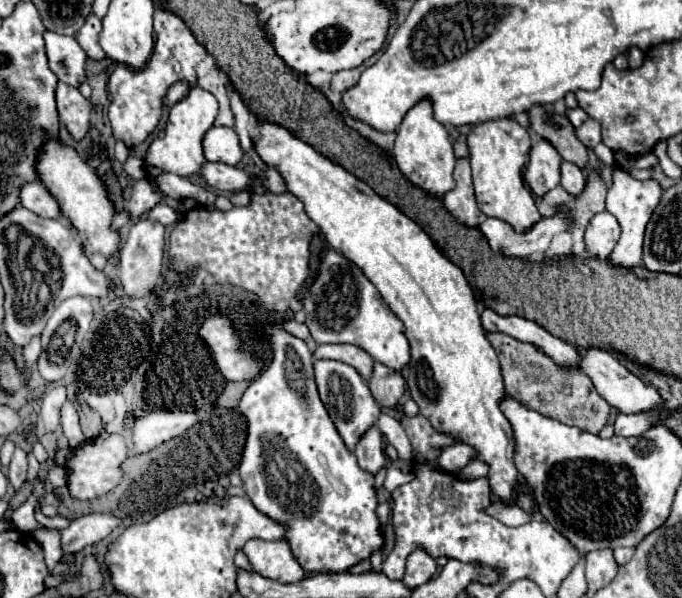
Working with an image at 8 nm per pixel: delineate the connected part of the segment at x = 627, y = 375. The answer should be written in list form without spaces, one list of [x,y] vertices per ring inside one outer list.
[[[589,347],[579,351],[581,357],[581,371],[593,381],[595,389],[603,399],[607,399],[609,405],[617,407],[621,413],[639,413],[639,411],[649,411],[649,409],[659,409],[661,407],[661,397],[659,391],[647,383],[643,383],[639,377],[635,377],[625,365],[621,365],[619,359],[613,357],[613,353],[603,351],[599,347]]]

